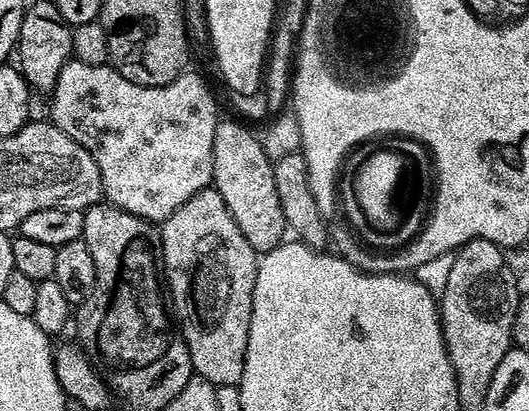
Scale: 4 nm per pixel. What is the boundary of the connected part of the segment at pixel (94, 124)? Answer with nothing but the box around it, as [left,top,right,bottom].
[50,59,218,223]

